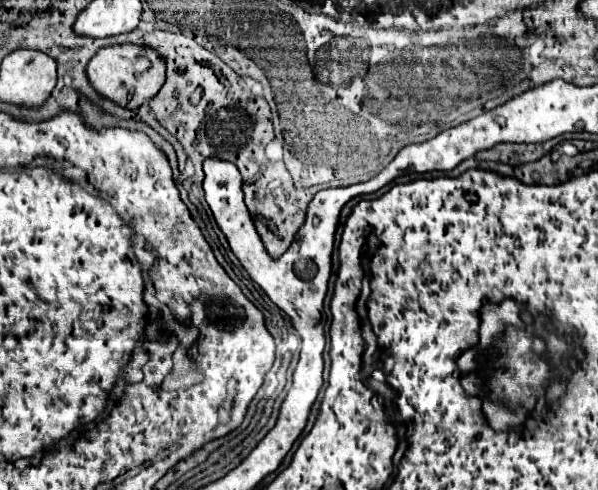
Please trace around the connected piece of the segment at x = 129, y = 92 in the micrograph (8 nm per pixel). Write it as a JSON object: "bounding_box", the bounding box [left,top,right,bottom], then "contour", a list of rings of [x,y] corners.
{"bounding_box":[87,44,165,110],"contour":[[[111,44],[101,48],[89,62],[87,66],[89,82],[95,86],[99,94],[105,98],[127,106],[129,110],[139,108],[145,100],[153,98],[159,88],[165,82],[165,60],[163,56],[153,50],[151,46],[141,46],[141,44]]]}

